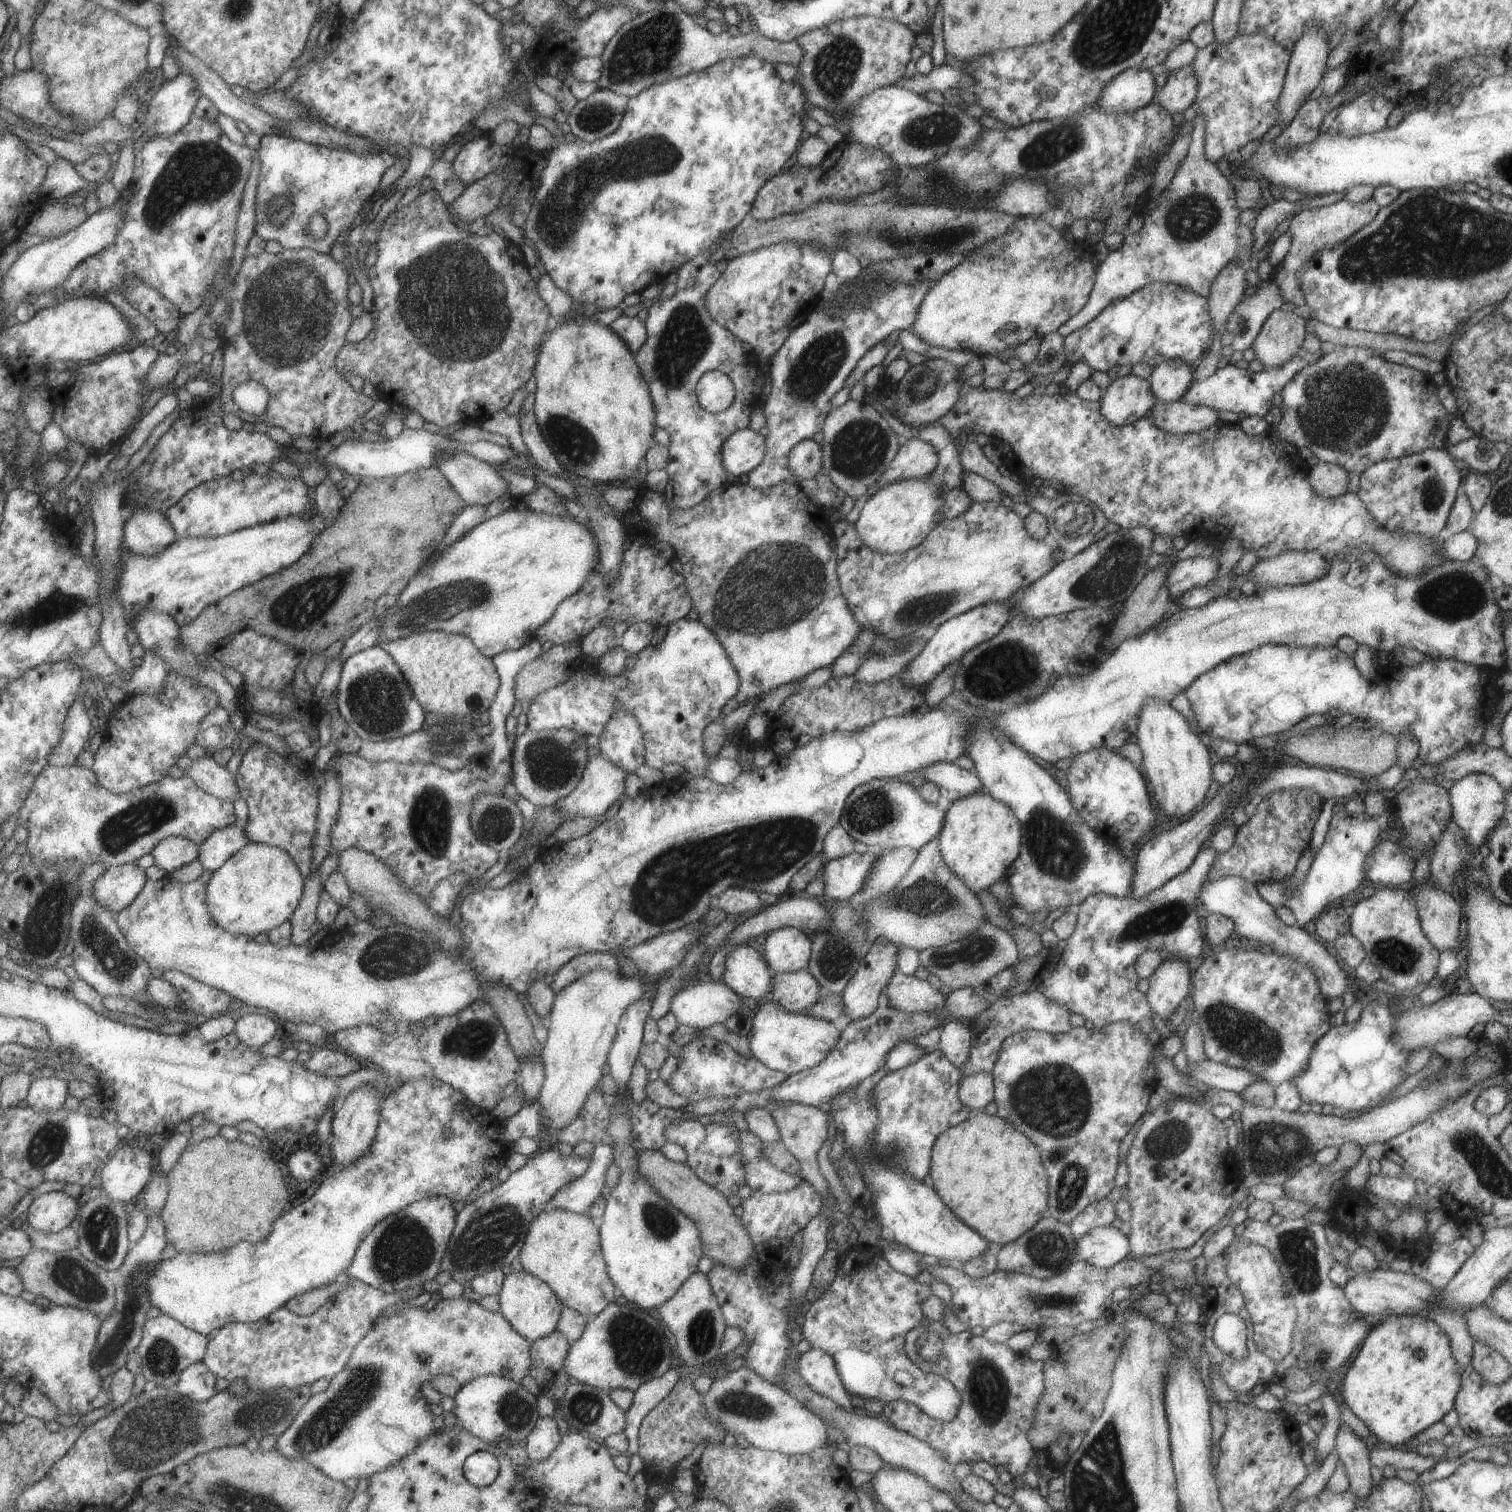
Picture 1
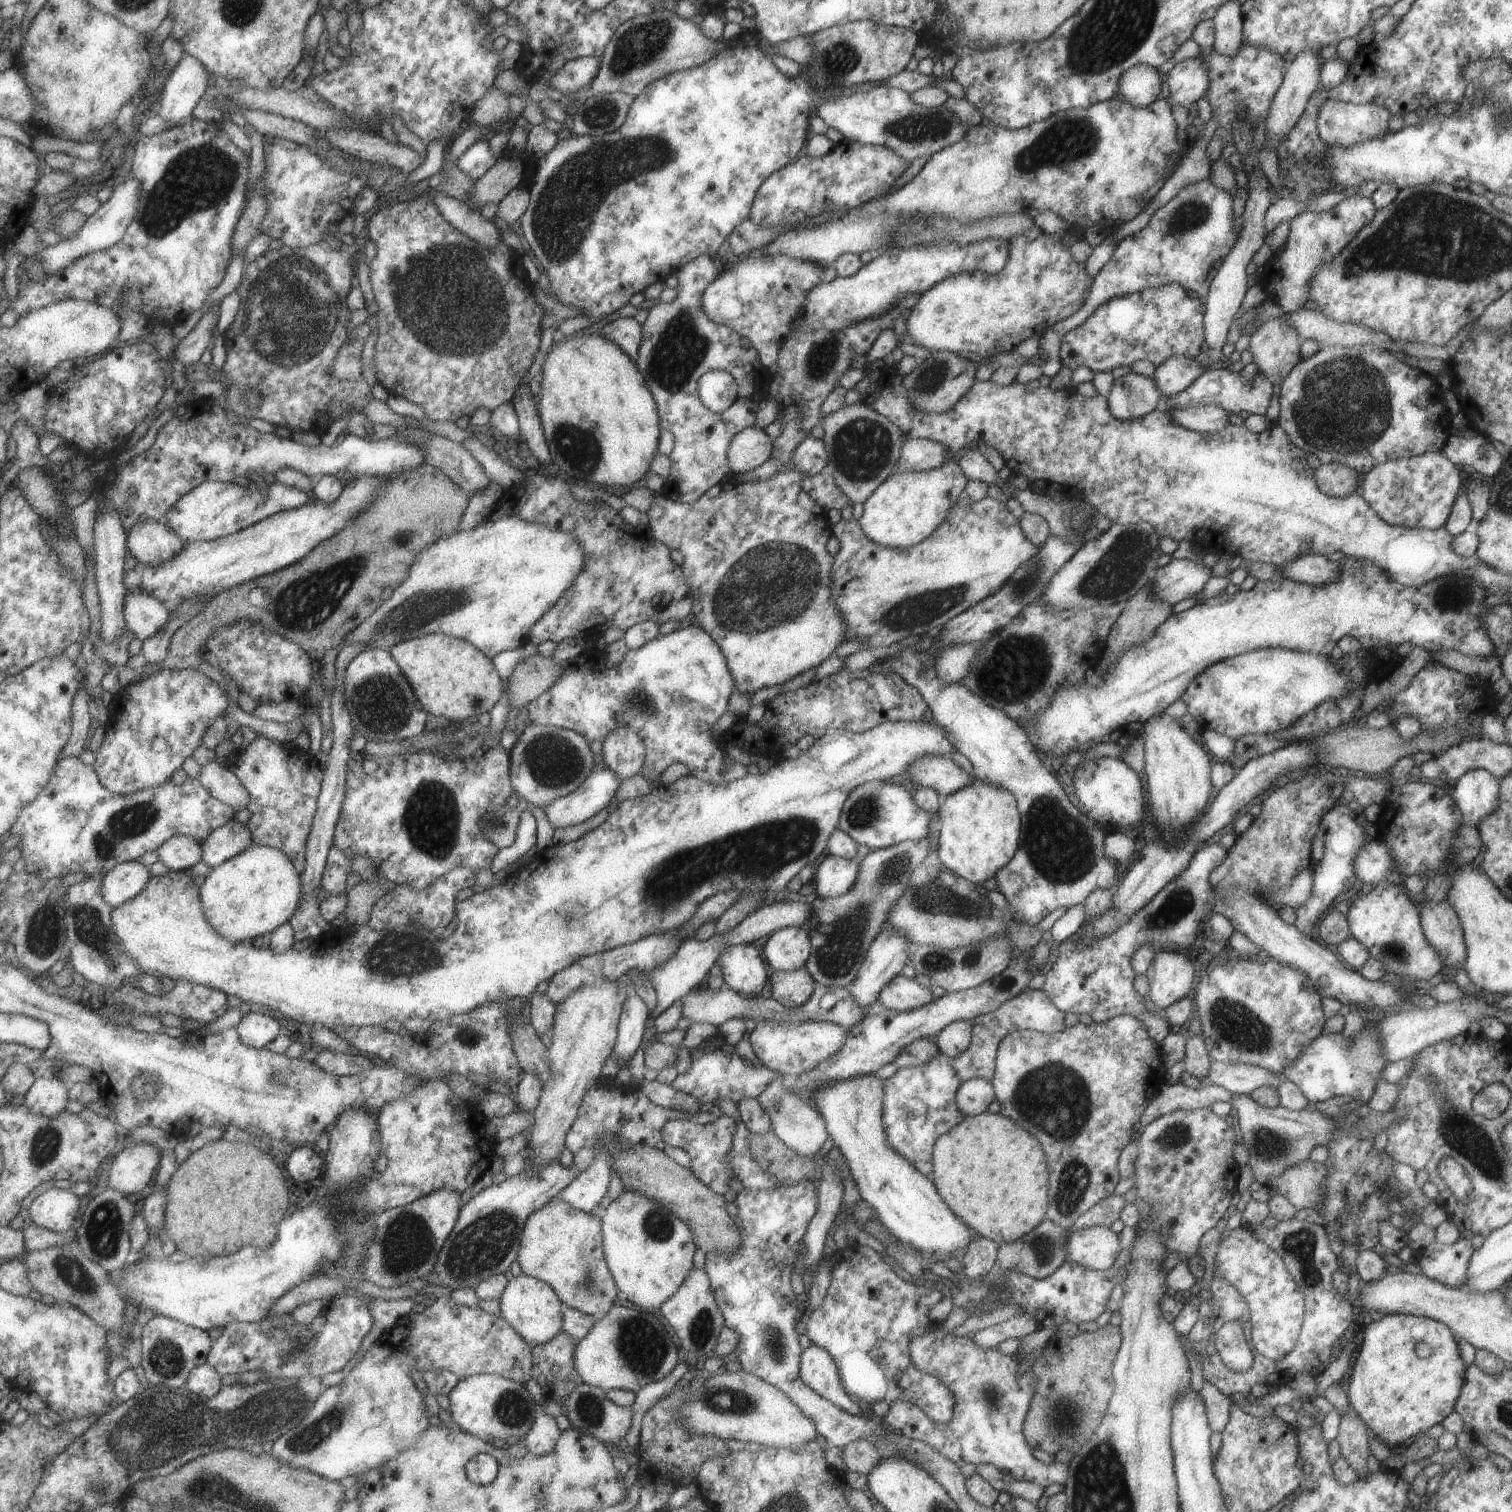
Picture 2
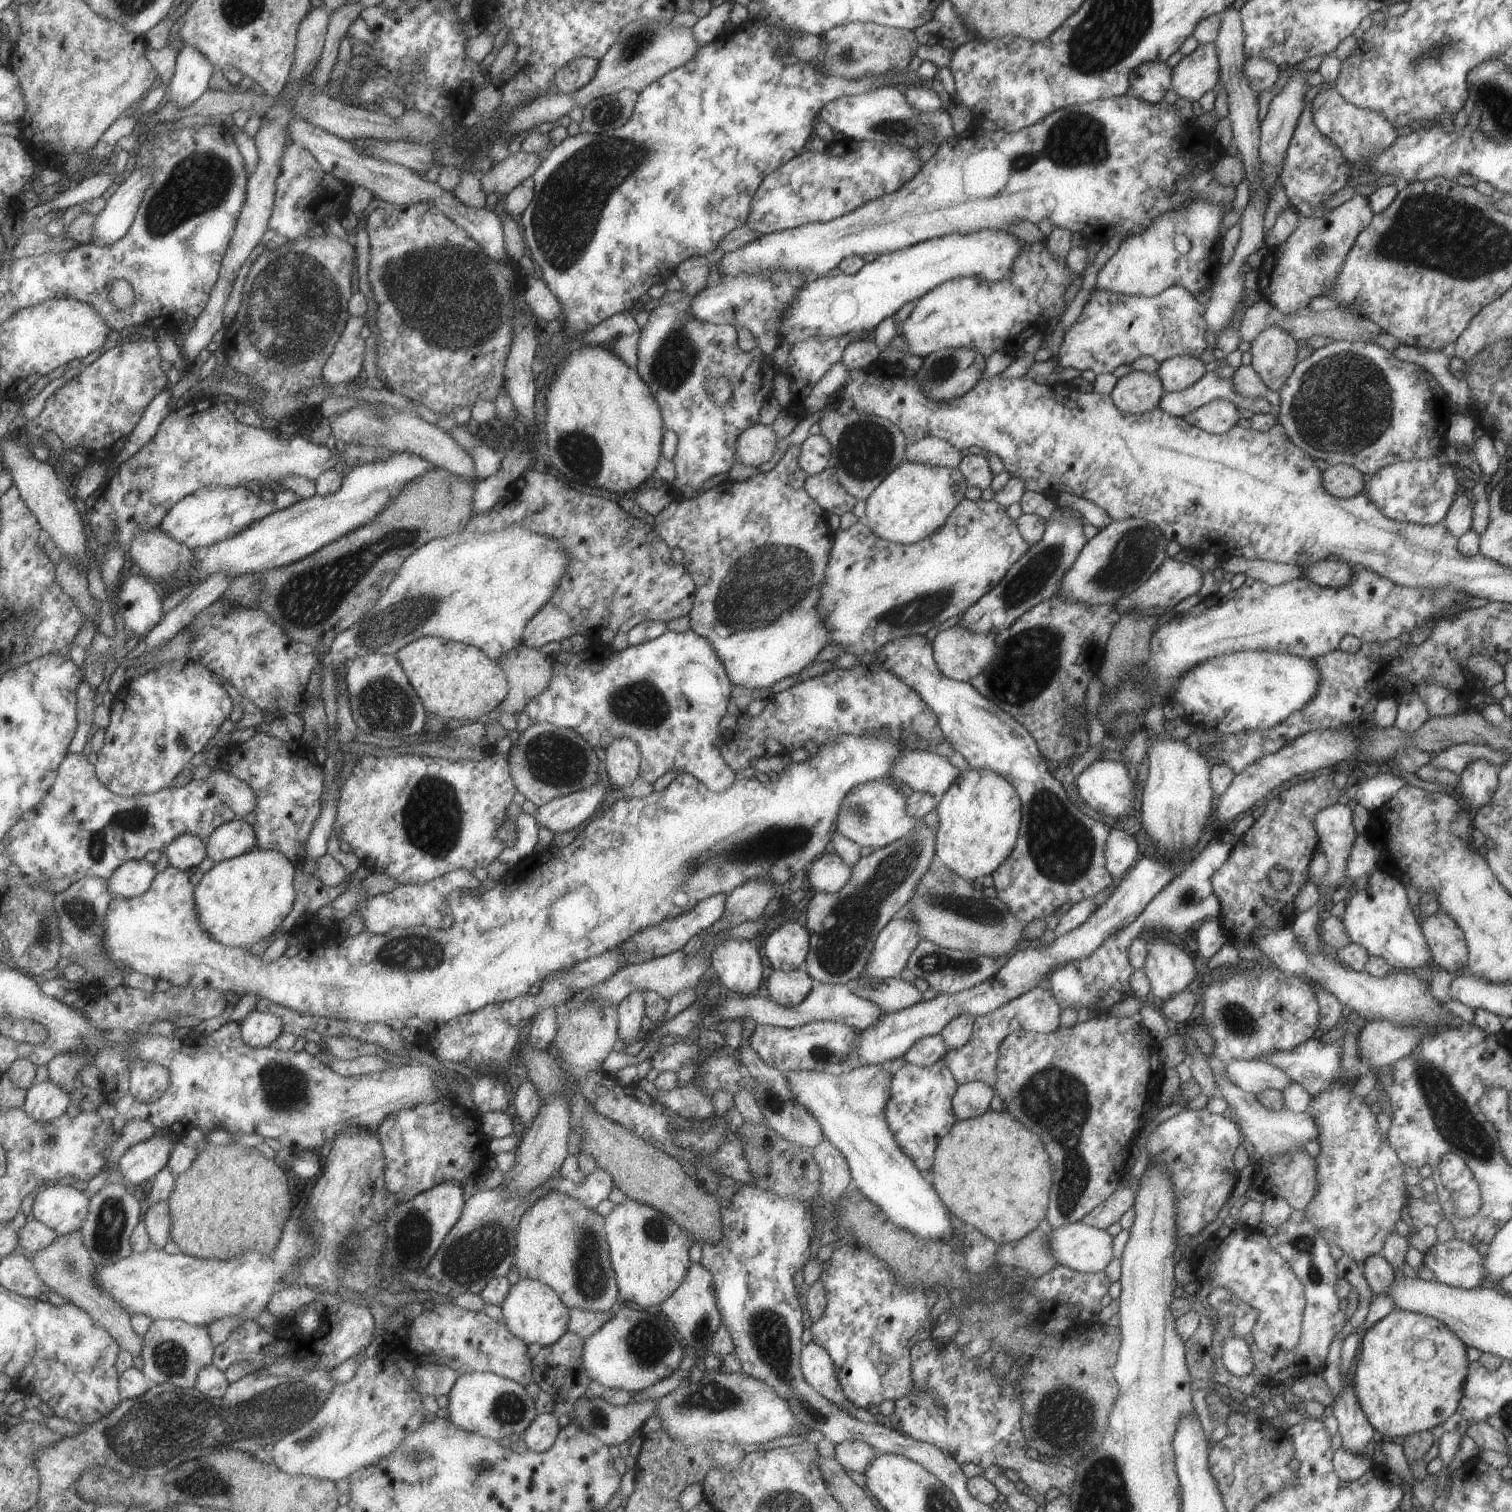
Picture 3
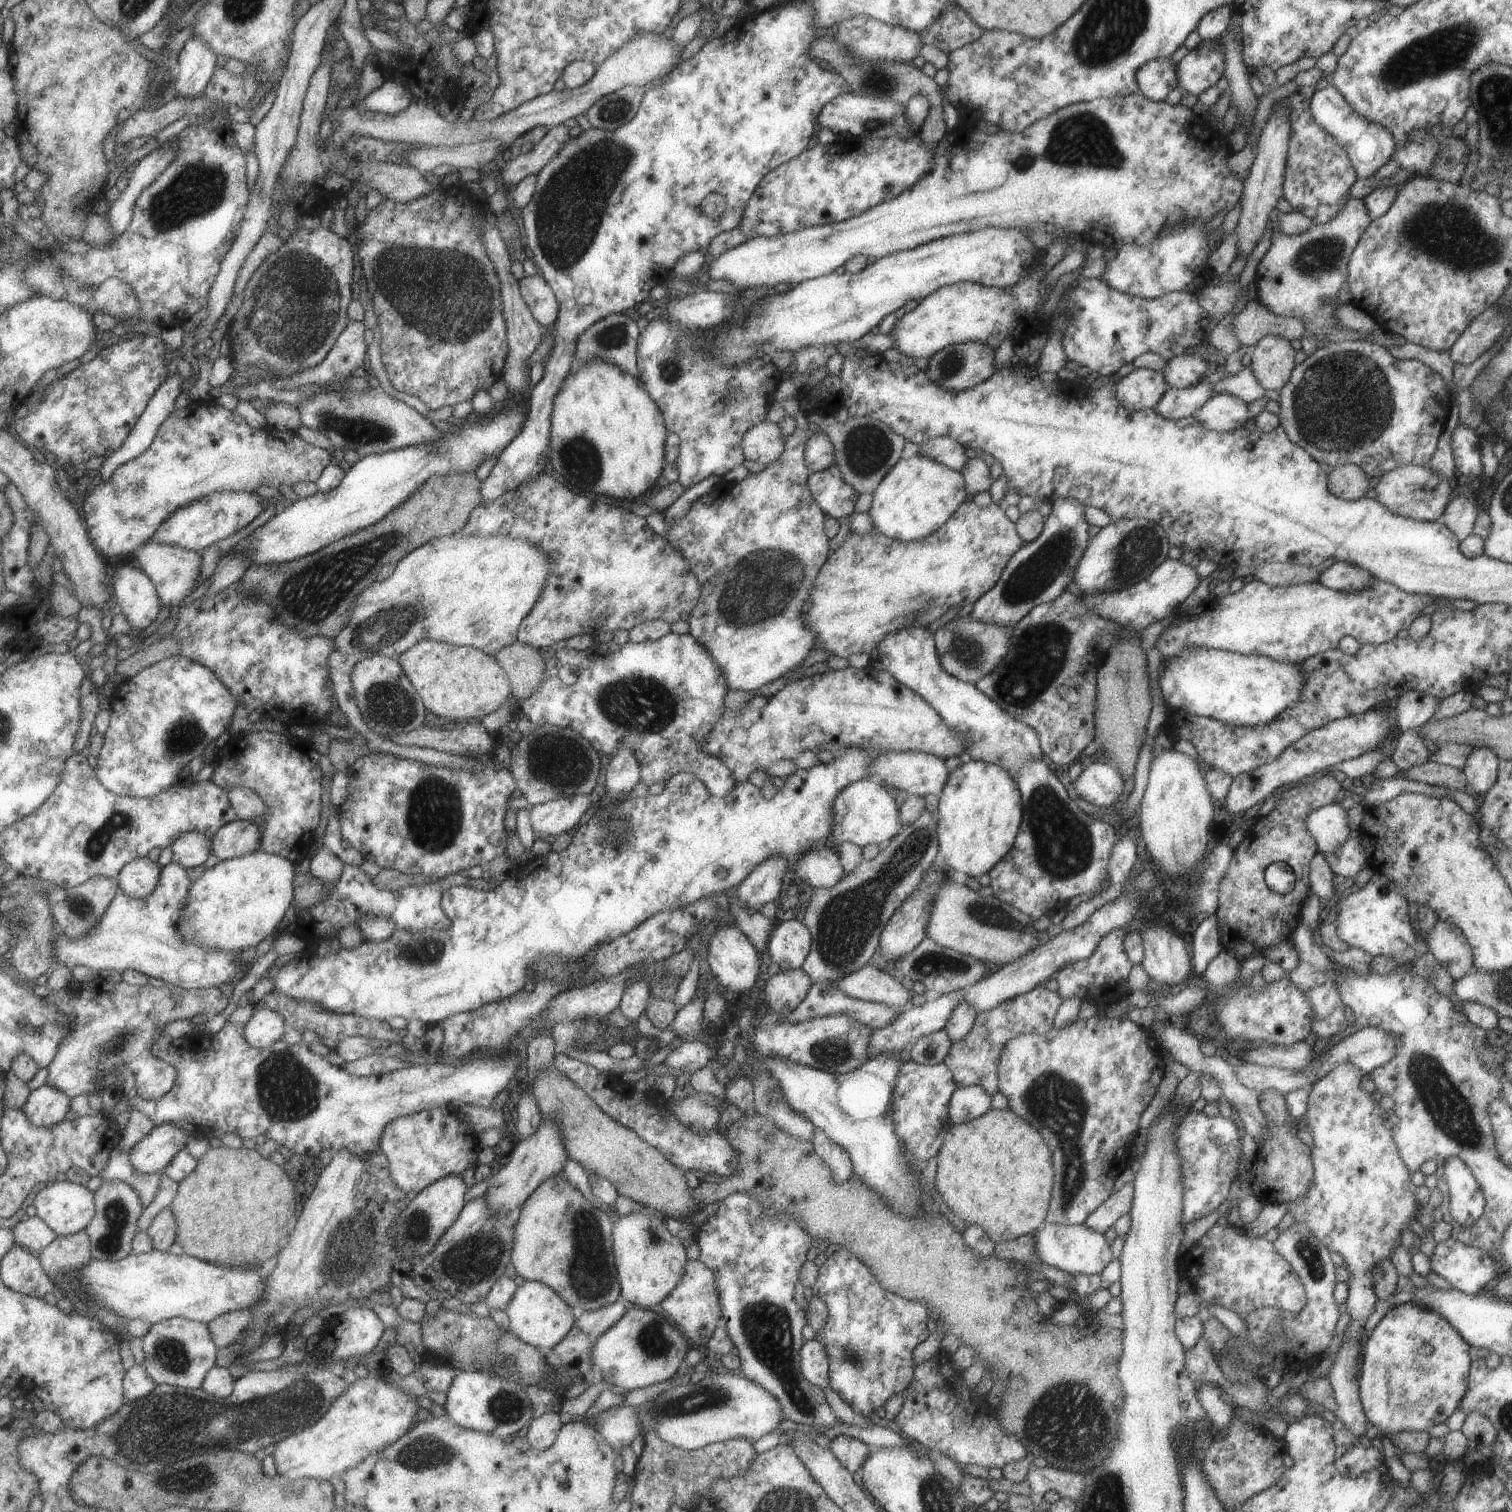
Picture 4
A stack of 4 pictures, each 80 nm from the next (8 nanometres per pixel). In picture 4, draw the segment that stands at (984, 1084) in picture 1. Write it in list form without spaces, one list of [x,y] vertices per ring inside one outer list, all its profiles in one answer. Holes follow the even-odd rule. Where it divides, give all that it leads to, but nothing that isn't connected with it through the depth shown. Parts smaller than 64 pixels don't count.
[[[979,1086],[957,1087],[948,1102],[948,1115],[953,1125],[969,1122],[989,1110],[990,1096]]]

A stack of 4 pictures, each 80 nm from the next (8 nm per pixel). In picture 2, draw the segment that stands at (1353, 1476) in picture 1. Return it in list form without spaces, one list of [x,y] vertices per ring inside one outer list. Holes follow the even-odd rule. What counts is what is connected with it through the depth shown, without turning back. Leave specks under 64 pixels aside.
[[[1349,1405],[1339,1416],[1336,1440],[1340,1445],[1340,1455],[1358,1474],[1358,1478],[1364,1477],[1369,1473],[1366,1467],[1366,1458],[1370,1452],[1367,1440],[1372,1437],[1372,1433]]]

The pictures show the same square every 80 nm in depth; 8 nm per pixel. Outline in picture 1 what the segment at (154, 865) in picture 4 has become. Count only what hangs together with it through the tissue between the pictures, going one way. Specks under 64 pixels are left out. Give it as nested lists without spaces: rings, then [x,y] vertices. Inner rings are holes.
[[[125,863],[107,868],[94,882],[93,894],[101,906],[117,914],[142,893],[148,882],[145,869],[137,863]]]

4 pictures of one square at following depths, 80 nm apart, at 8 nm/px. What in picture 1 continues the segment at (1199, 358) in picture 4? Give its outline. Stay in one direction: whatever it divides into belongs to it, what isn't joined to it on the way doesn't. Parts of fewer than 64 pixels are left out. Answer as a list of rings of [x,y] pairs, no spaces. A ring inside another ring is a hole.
[[[1172,358],[1154,366],[1147,379],[1155,398],[1176,401],[1190,387],[1194,380],[1194,370],[1184,360]]]

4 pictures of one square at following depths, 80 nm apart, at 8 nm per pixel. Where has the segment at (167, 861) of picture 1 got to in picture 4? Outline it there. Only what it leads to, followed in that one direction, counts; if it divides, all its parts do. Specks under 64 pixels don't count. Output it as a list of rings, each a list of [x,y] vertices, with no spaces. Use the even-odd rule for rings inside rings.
[[[191,831],[181,836],[173,844],[174,860],[182,864],[185,868],[203,866],[211,852],[213,839],[207,833]]]

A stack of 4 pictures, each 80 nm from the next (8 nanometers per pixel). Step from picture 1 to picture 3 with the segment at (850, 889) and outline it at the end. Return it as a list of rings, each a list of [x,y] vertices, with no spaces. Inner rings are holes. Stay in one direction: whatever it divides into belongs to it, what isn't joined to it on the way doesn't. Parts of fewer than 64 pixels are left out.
[[[821,853],[804,871],[807,882],[815,891],[836,893],[849,878],[850,868],[835,853]]]

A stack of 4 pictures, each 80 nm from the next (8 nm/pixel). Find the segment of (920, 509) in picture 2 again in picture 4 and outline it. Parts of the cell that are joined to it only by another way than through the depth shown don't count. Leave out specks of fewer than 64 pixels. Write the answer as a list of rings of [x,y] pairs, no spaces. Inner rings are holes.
[[[916,453],[906,459],[900,458],[885,474],[872,492],[868,515],[881,535],[903,542],[919,540],[935,532],[966,496],[960,471]]]

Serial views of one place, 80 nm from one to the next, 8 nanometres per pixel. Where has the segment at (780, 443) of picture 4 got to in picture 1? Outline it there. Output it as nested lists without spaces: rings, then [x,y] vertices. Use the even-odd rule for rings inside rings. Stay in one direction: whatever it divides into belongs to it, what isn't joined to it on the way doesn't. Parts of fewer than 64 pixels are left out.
[[[748,427],[731,433],[721,445],[722,465],[728,474],[747,474],[761,464],[765,454],[764,436]]]

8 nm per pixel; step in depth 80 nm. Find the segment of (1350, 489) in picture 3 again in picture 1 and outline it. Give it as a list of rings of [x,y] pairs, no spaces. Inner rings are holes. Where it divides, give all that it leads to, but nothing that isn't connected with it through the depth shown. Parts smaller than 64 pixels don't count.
[[[1318,461],[1308,468],[1307,480],[1312,489],[1325,498],[1335,498],[1347,493],[1349,472],[1338,464]]]

